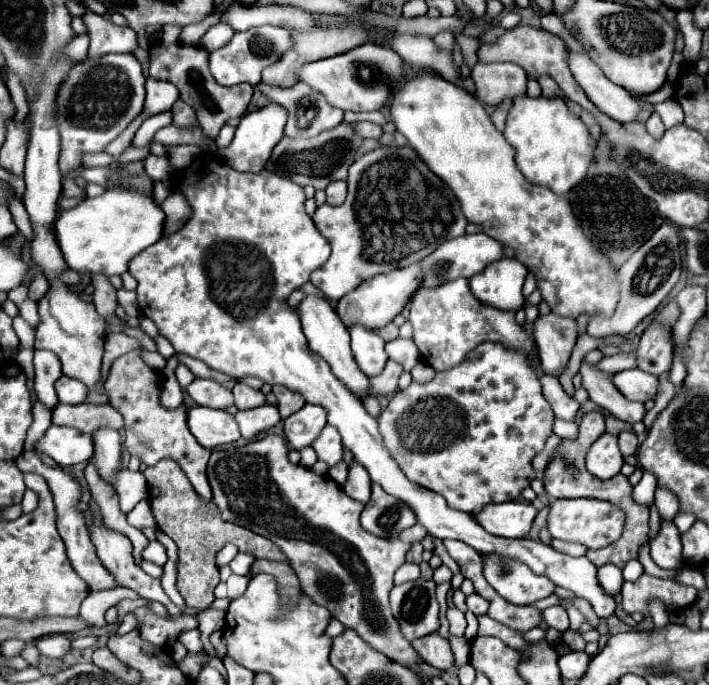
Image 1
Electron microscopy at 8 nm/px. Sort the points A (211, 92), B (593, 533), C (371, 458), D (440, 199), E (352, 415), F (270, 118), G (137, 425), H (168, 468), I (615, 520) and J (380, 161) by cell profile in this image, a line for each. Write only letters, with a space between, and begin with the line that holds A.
A
B I
C E
D J
F
G
H

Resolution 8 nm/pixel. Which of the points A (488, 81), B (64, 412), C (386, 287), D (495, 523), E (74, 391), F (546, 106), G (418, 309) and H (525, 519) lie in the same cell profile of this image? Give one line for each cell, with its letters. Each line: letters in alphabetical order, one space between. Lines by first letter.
A
B
C
D H
E
F
G

